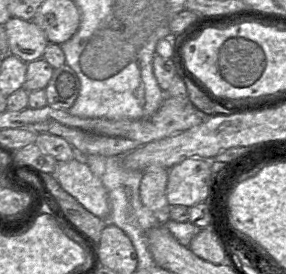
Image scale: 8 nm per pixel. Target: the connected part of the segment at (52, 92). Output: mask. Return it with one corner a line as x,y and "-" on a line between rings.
64,64
54,69
44,90
49,106
55,109
68,110
79,95
80,81
75,71

